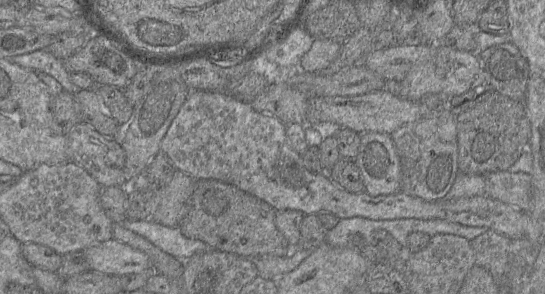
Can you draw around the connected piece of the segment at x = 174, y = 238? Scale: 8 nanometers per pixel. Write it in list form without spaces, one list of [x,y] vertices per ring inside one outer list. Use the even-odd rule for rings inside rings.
[[[126,220],[122,225],[142,236],[161,251],[181,261],[190,259],[196,254],[213,250],[200,240],[185,237],[179,227],[166,227],[153,220]]]

